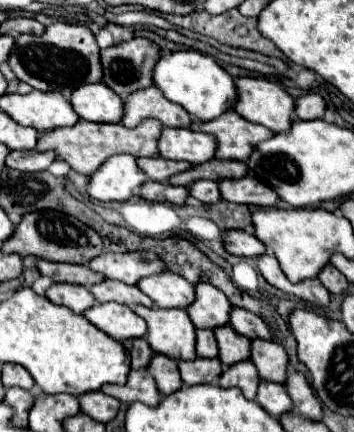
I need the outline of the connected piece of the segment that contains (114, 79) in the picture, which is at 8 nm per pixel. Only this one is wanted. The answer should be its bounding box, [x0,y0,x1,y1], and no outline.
[102,37,160,99]

